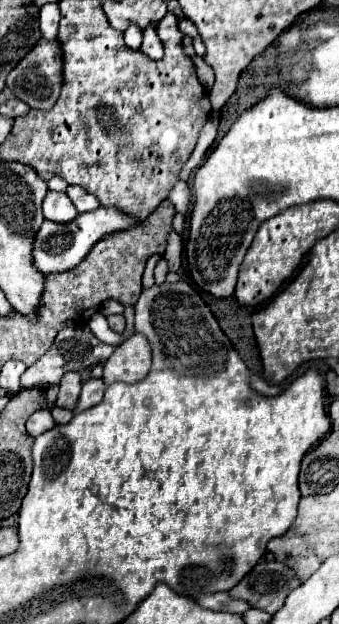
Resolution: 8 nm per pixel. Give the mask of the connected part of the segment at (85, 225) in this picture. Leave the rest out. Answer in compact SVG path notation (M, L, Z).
M99 207L95 211L89 213L81 213L75 221L71 223L53 223L53 221L45 221L35 237L35 261L37 261L37 269L43 271L43 275L51 275L51 273L61 273L61 271L69 271L73 267L77 267L77 263L81 259L85 259L85 253L91 251L91 247L99 241L105 239L107 235L113 235L117 231L127 231L137 227L141 221L139 219L129 219L129 215L121 215L121 211L117 211L117 207Z

